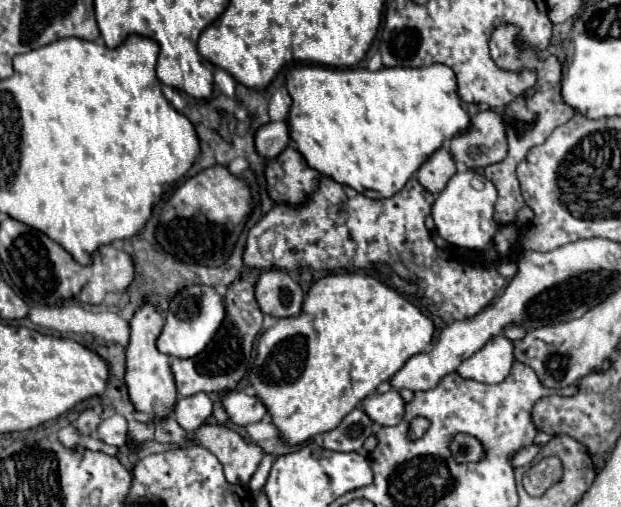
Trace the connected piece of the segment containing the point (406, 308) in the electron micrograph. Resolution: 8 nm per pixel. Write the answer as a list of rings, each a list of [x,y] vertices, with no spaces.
[[[329,274],[329,276],[313,282],[311,290],[307,292],[307,298],[303,302],[303,312],[299,316],[281,318],[281,320],[277,320],[277,324],[273,324],[271,328],[267,328],[261,334],[259,344],[257,344],[257,358],[255,358],[253,368],[249,370],[247,378],[249,378],[249,384],[255,390],[255,396],[265,404],[267,414],[269,414],[271,422],[275,424],[281,440],[285,444],[289,444],[289,446],[295,446],[295,444],[303,444],[305,440],[309,440],[309,438],[313,438],[317,434],[325,434],[325,432],[335,430],[339,426],[339,422],[343,420],[343,416],[347,416],[355,406],[359,406],[359,402],[363,398],[367,398],[371,392],[375,392],[375,388],[381,382],[385,382],[391,376],[395,376],[395,372],[399,372],[399,368],[411,356],[429,350],[431,340],[433,340],[433,322],[409,298],[405,298],[403,294],[399,294],[397,290],[393,290],[391,286],[387,286],[383,280],[379,280],[379,278],[371,276],[371,274]]]

